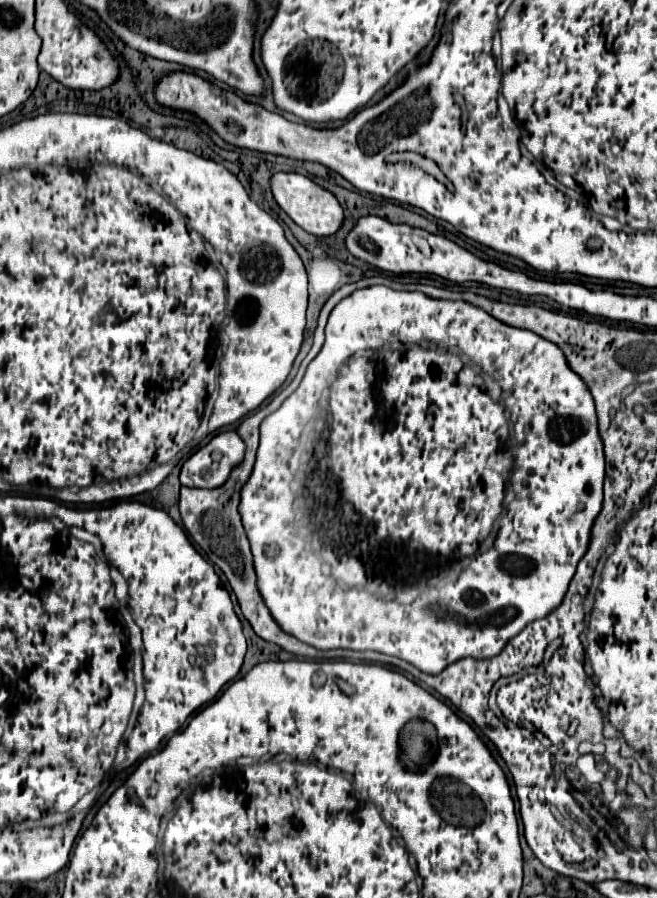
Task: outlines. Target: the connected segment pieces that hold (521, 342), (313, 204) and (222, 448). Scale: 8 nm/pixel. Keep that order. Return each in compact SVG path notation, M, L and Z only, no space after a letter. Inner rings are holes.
M374 285L374 287L360 289L360 291L352 293L350 297L342 299L334 307L334 311L328 317L328 325L326 325L326 343L324 343L322 351L318 353L318 357L308 365L300 387L280 405L280 409L276 409L262 421L258 457L256 457L252 477L248 479L248 485L244 485L244 489L242 489L240 515L242 515L242 523L246 529L248 541L250 541L250 547L252 547L252 555L254 555L258 589L260 589L264 603L268 605L272 617L286 633L296 635L296 639L300 639L316 649L340 649L342 647L342 649L378 651L378 653L394 655L394 657L400 657L400 659L412 663L414 667L418 667L424 673L436 675L436 673L444 671L450 663L458 661L460 657L476 657L476 659L494 657L496 653L502 651L502 647L508 643L508 639L520 631L520 627L524 627L530 621L536 621L540 617L546 617L550 613L550 609L556 609L556 605L562 603L568 583L574 577L576 565L578 565L580 557L584 555L584 549L588 549L588 535L590 535L592 521L600 513L602 483L604 483L604 447L602 447L602 441L598 435L596 411L592 405L592 397L590 397L588 389L584 389L584 383L580 381L580 377L576 377L576 373L572 373L572 369L568 369L568 363L564 361L564 353L560 353L560 349L556 349L556 345L552 345L550 341L544 341L536 333L528 333L526 329L516 329L516 327L504 325L502 321L496 321L492 315L484 313L482 309L476 309L462 301L440 301L440 299L430 299L424 293L416 293L416 291L408 293L408 291L394 291L384 285ZM480 371L488 373L500 385L500 389L502 389L500 403L492 401L484 393L484 381L482 381ZM328 387L332 389L330 397L322 395L322 391L327 390ZM504 409L510 411L510 421L512 421L514 433L516 433L514 435L514 439L516 439L514 455L512 455L510 447L506 445L506 439L510 433L510 423L508 423ZM325 417L331 418L330 425L328 425L328 421L325 421ZM320 433L330 433L328 447L322 447L324 477L310 479L310 473L306 473L308 459L304 459L304 455L306 455L304 449L308 447L308 441L314 435L320 437ZM354 433L364 433L362 443L368 443L368 445L362 445L360 459L354 459ZM506 479L510 481L510 485L516 493L516 501L514 501L514 505L508 505L506 511L502 513ZM296 481L306 481L306 487L304 489L297 488ZM404 507L412 507L412 511L404 513ZM500 513L502 513L502 525L498 525L492 547L484 553L476 553L478 545L492 535L494 523L498 521ZM408 515L412 517L410 523L426 521L426 529L422 529L426 533L418 535L418 531L416 531L416 535L414 535L414 525L408 525ZM456 555L470 557L468 567L462 567L462 571L454 583L446 583L440 589L430 589L430 577L436 577L440 571L440 557L450 561ZM426 591L428 591L428 597L424 597L424 599L432 599L432 601L414 603L418 597L426 595Z
M276 173L272 177L270 185L272 185L272 195L274 195L276 203L304 231L308 231L308 233L312 233L316 237L330 237L342 227L344 211L342 211L338 199L330 191L326 191L320 185L316 185L314 181L310 181L306 175L300 175L300 173Z
M222 431L182 465L180 483L196 489L222 487L232 469L244 461L244 453L246 445L236 431Z

